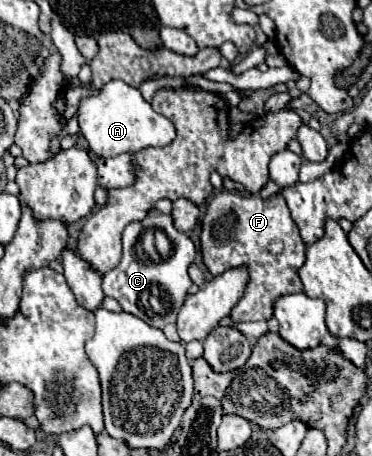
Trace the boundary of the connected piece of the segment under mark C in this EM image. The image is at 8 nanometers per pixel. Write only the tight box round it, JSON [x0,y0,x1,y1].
[103,209,195,329]

